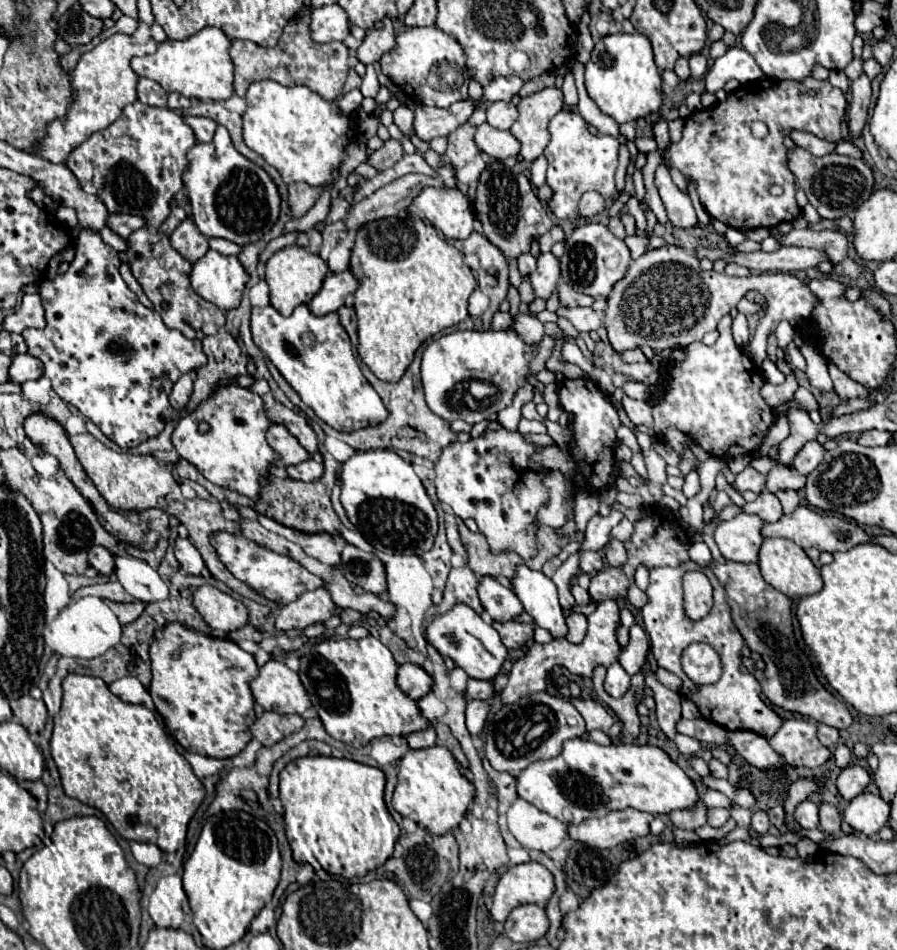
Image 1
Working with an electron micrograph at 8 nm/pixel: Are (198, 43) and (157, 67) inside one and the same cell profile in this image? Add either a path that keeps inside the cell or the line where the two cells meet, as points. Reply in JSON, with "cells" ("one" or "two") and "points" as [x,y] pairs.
{"cells":"one","points":[[180,60]]}

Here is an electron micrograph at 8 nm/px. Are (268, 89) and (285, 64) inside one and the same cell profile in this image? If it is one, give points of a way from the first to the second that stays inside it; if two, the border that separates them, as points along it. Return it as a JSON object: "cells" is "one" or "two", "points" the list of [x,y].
{"cells":"two","points":[[245,97],[249,86],[253,82],[269,79],[285,86],[305,85],[327,100],[337,100]]}

